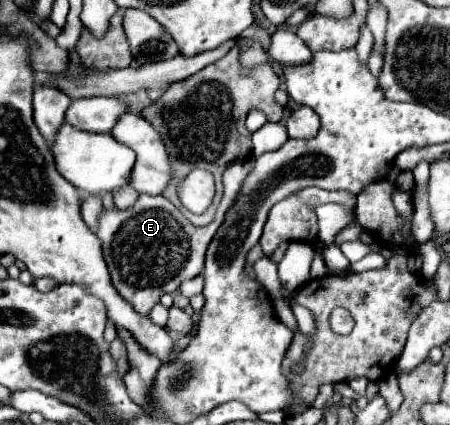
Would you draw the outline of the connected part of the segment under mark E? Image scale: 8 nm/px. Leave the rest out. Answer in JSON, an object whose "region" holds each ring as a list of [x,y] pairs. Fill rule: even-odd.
{"region":[[[244,161],[234,163],[224,171],[222,183],[224,189],[228,189],[228,193],[222,197],[214,221],[206,227],[194,227],[168,199],[160,195],[140,195],[138,201],[126,211],[112,207],[100,213],[96,235],[102,241],[102,251],[112,285],[120,293],[120,297],[124,297],[124,301],[128,301],[136,309],[136,313],[148,317],[152,307],[164,293],[174,293],[182,281],[192,279],[202,271],[208,243],[212,241],[214,231],[222,225],[224,213],[232,205],[240,189],[240,181],[244,181],[250,169],[252,161]]]}

